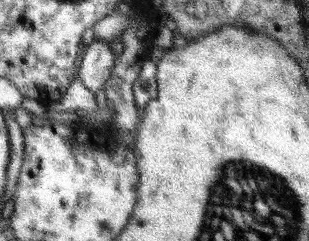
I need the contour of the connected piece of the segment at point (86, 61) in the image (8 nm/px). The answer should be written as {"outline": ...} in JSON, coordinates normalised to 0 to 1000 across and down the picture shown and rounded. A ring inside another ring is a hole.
{"outline":[[[304,162],[259,228],[246,311],[285,378],[327,398],[327,378],[356,324],[369,274],[369,216],[356,174]]]}

